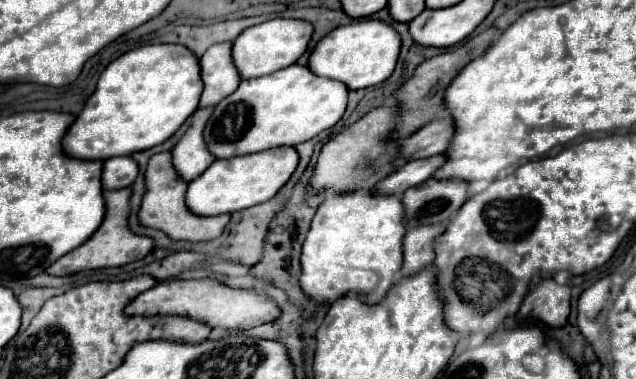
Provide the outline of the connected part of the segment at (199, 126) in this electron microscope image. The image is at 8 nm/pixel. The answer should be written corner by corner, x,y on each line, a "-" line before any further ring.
215,107
197,109
191,119
189,129
185,131
181,141
171,151
173,165
177,167
179,175
185,181
197,179
215,161
213,155
209,155
209,151
205,147
205,137
203,137
205,123
209,121
209,115
213,115
213,111
215,111

